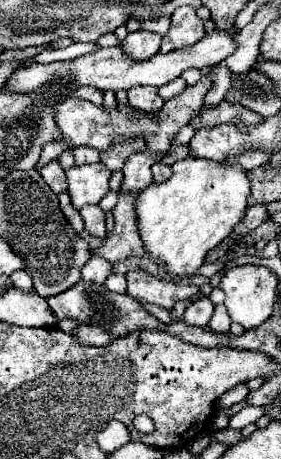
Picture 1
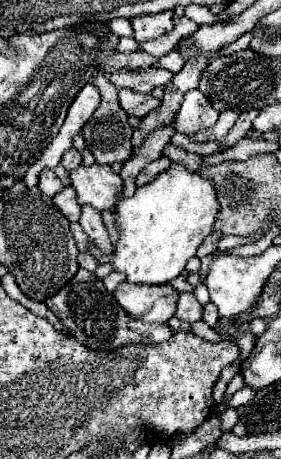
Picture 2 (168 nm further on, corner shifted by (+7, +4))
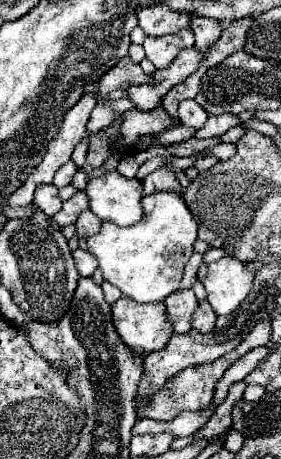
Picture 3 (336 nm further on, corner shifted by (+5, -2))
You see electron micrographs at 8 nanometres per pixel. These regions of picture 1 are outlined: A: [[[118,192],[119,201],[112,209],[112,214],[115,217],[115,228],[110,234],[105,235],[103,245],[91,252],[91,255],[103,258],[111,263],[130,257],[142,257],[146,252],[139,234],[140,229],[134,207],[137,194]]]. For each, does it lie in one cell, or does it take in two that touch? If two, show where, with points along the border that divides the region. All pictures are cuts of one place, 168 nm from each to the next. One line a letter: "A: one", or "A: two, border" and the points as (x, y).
A: one

